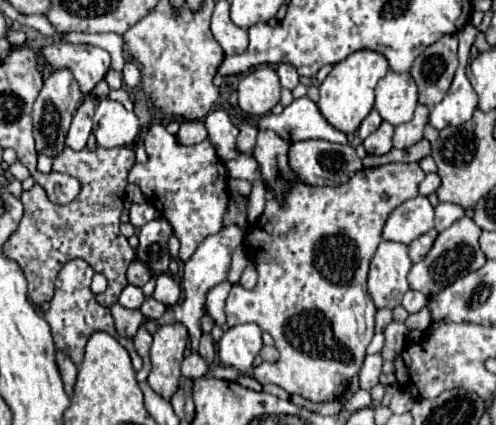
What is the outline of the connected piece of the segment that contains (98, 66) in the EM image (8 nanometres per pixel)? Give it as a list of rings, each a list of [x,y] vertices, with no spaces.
[[[57,43],[41,49],[43,59],[51,69],[69,67],[75,73],[83,91],[93,91],[93,87],[109,71],[109,53],[95,45],[75,45],[75,43]]]

